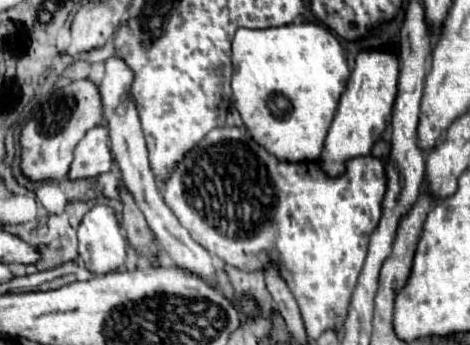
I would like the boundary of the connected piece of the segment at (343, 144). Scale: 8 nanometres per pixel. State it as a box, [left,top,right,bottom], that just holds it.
[320,52,398,178]

